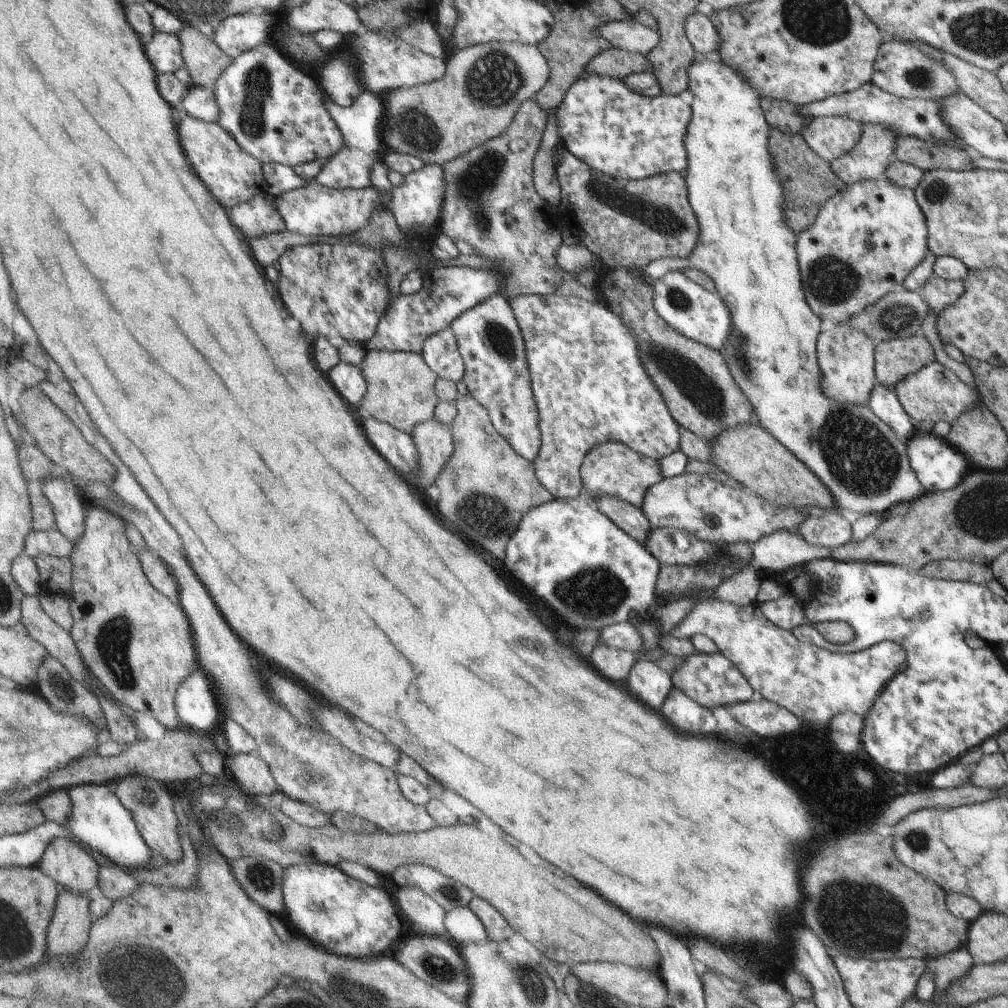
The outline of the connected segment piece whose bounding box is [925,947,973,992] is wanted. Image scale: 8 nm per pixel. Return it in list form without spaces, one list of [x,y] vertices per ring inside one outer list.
[[[963,948],[941,955],[934,959],[927,959],[926,970],[932,972],[932,982],[935,991],[941,992],[951,981],[961,978],[969,970],[972,960],[969,952]]]

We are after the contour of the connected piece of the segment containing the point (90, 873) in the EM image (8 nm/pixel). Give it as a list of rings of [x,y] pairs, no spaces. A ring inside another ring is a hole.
[[[62,837],[55,839],[40,860],[43,872],[54,878],[61,890],[80,895],[100,895],[99,869],[101,862],[85,848]]]

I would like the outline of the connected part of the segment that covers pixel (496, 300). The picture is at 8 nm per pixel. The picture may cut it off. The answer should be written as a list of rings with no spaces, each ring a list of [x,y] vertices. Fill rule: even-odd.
[[[491,295],[464,310],[449,328],[465,364],[462,380],[467,392],[488,411],[496,431],[525,460],[532,461],[540,447],[538,412],[532,395],[525,347],[511,304],[501,295]]]

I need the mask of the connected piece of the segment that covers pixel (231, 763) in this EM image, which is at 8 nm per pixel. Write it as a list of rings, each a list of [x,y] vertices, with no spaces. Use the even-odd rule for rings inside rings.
[[[236,753],[225,762],[235,778],[237,789],[246,798],[265,796],[270,797],[275,791],[280,791],[275,775],[270,766],[258,753]]]

